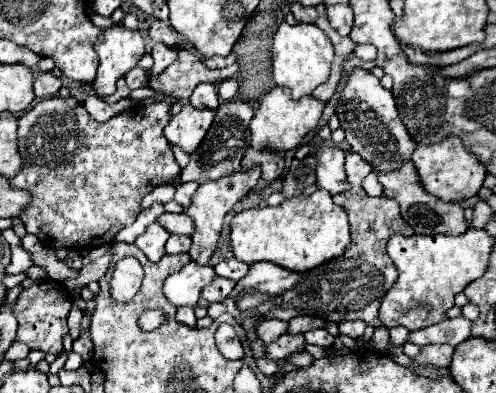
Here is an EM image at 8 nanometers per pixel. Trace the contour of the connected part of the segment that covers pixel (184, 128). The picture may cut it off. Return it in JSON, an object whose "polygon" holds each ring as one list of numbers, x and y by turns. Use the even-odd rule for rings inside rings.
{"polygon":[[185,104,165,126,165,138,171,144,181,146,185,152,193,152,207,134,213,116,215,114,209,108,193,108,191,104]]}

